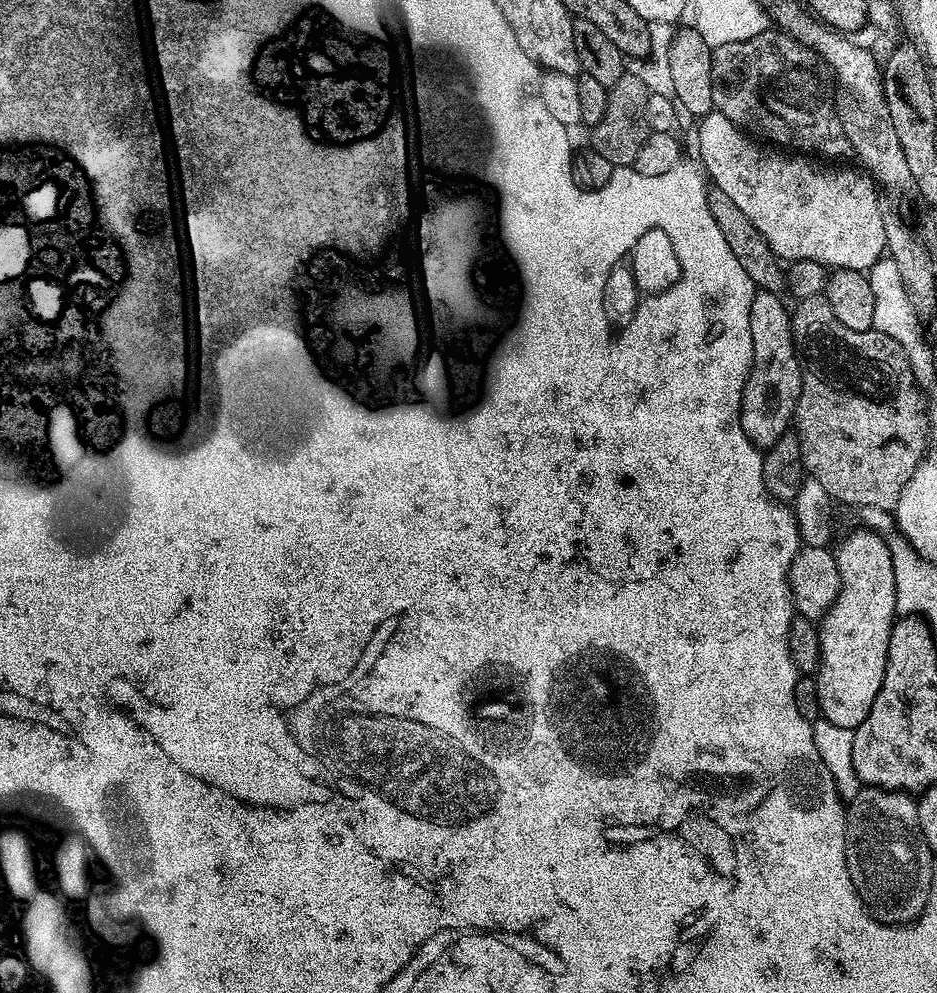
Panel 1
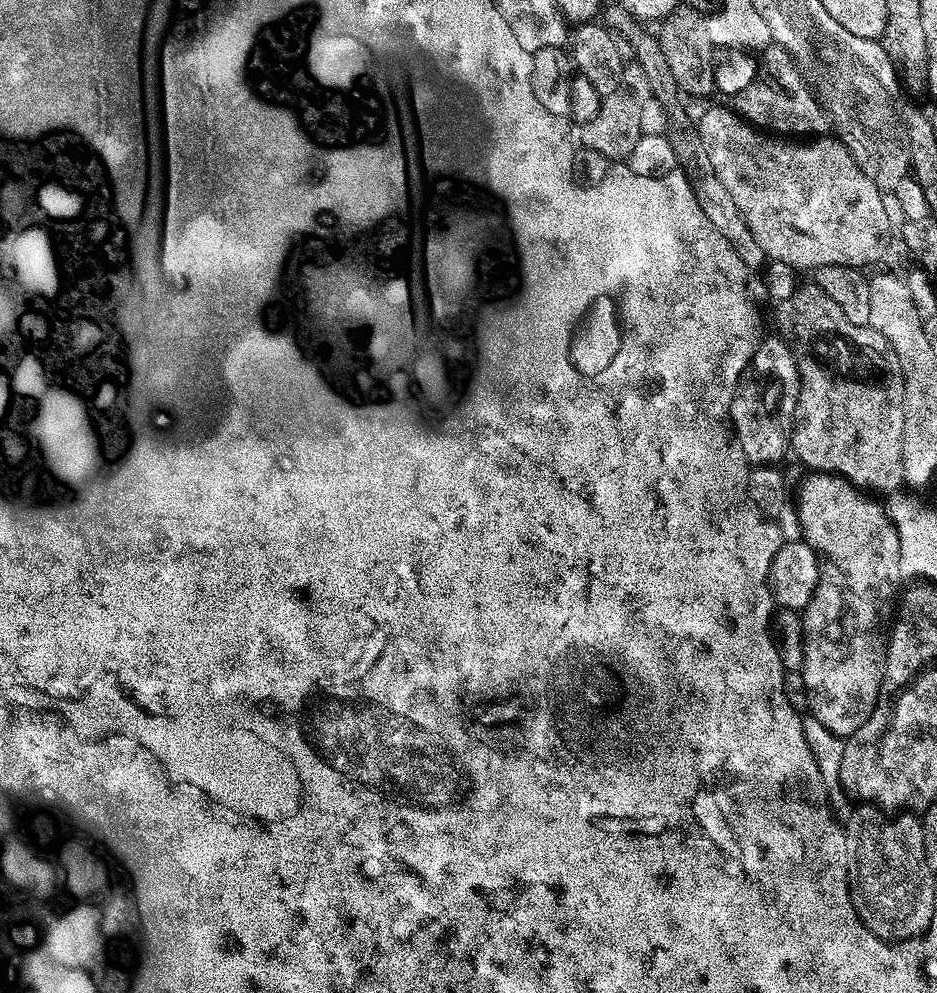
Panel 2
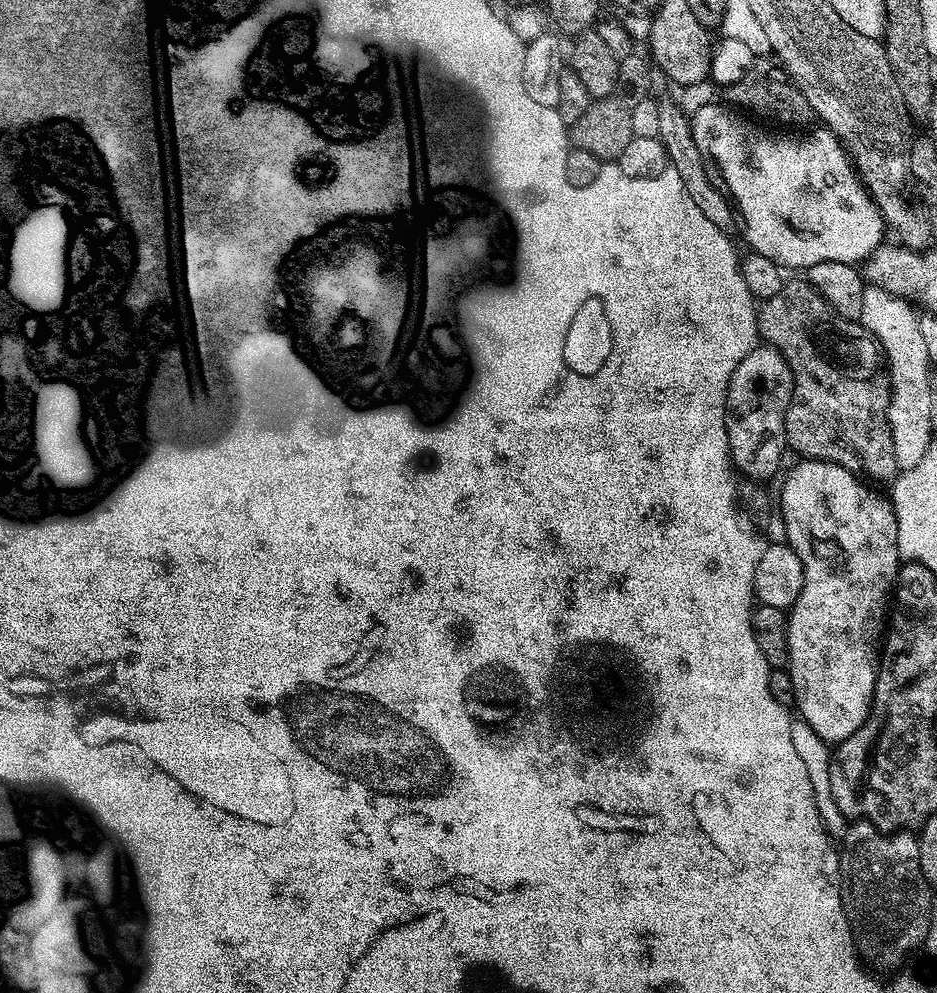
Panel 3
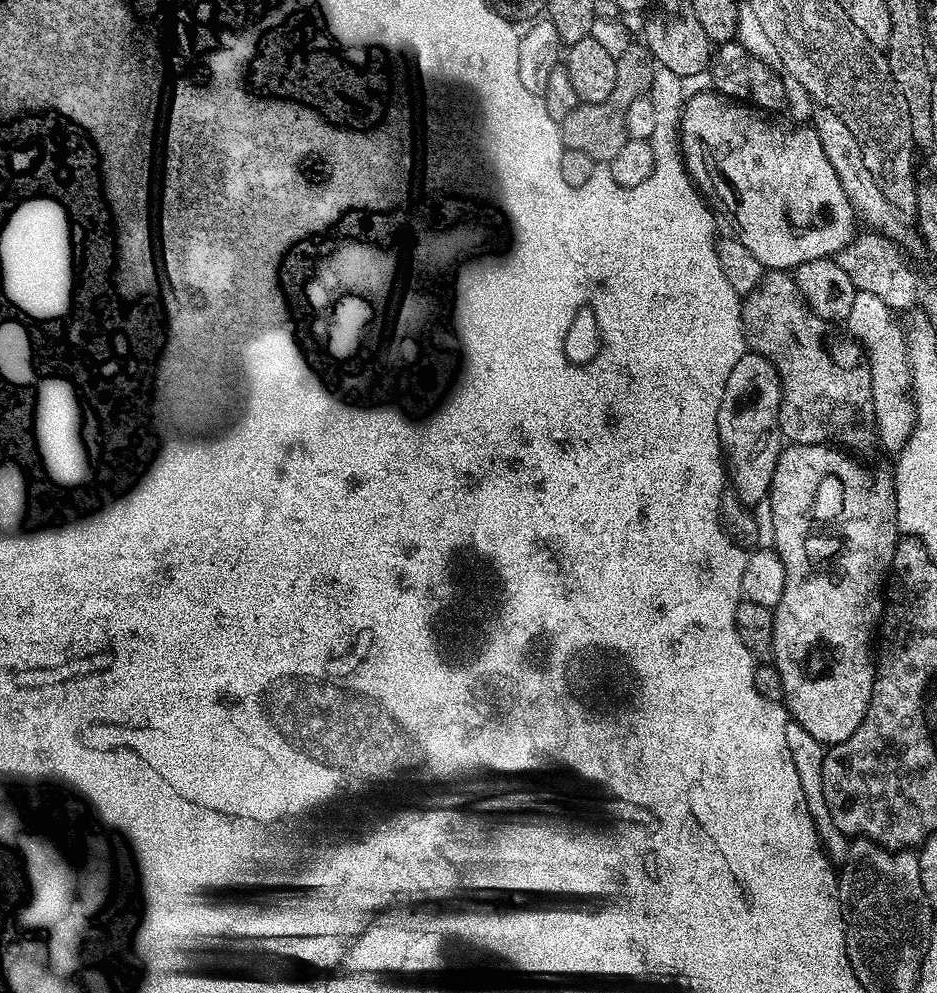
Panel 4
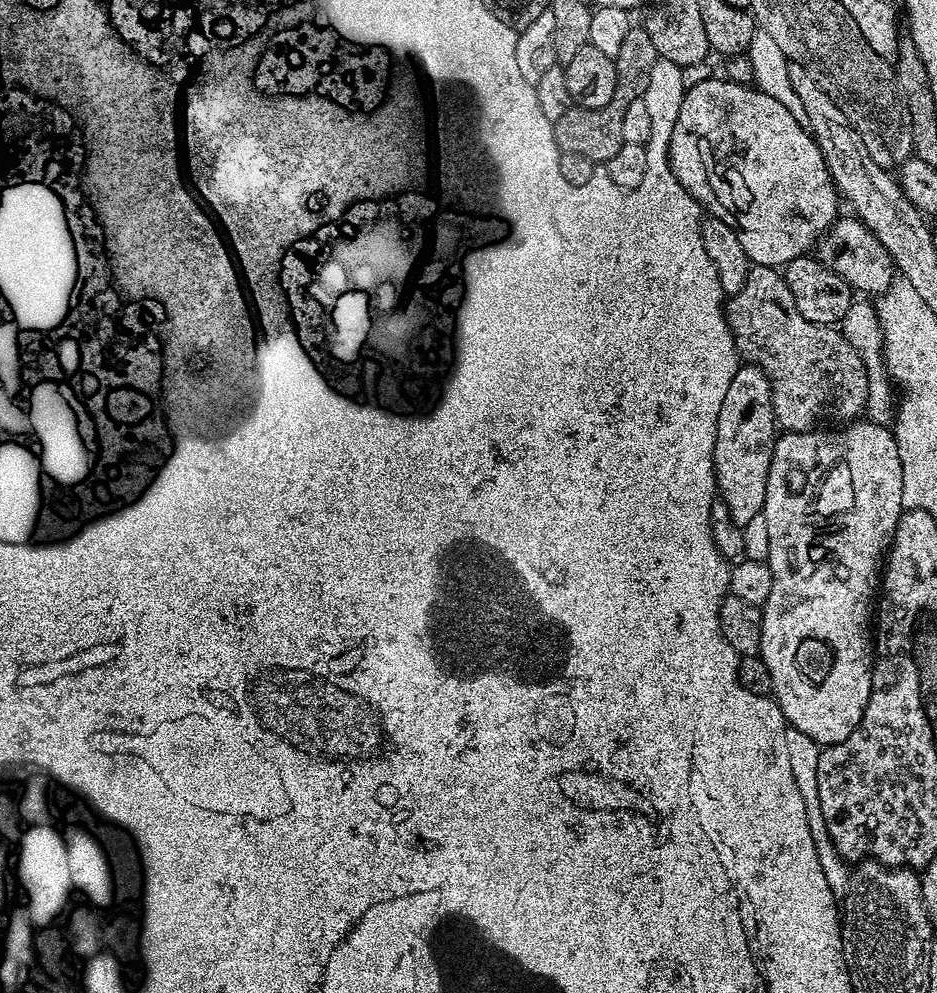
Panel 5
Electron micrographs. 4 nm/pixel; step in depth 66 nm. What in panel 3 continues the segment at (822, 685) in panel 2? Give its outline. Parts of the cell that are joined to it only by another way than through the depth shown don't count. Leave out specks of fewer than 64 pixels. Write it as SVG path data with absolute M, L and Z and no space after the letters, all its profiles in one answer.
M803 459L787 476L778 499L781 515L785 526L785 539L789 548L796 551L801 565L804 567L804 585L798 598L792 604L788 617L788 662L787 667L793 682L795 707L803 723L808 724L818 736L829 744L837 744L854 734L862 726L862 722L869 716L872 708L873 690L876 685L876 674L880 666L880 653L882 651L882 637L886 632L886 613L890 608L890 597L894 592L896 577L900 575L902 563L898 550L898 522L896 511L892 508L892 501L887 495L879 496L855 472L848 472L844 467L824 460Z

